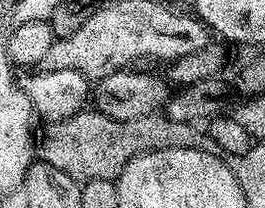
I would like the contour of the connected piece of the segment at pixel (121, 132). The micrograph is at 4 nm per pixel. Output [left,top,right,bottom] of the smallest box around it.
[36,111,192,183]

